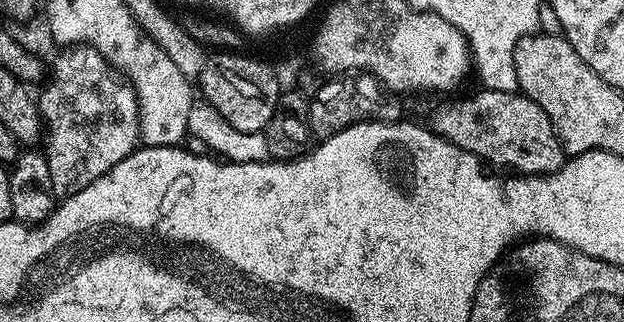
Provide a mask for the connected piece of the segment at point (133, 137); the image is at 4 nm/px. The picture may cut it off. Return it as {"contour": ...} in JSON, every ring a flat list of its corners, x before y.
{"contour":[[71,46,60,52,63,53,56,58,55,65,50,65,47,89,38,93,37,103,45,129,45,140,47,136,45,155,49,178,53,182,56,197,66,198,104,176,109,169,117,166,117,162,136,151,140,143,139,103,130,84,96,48]]}

